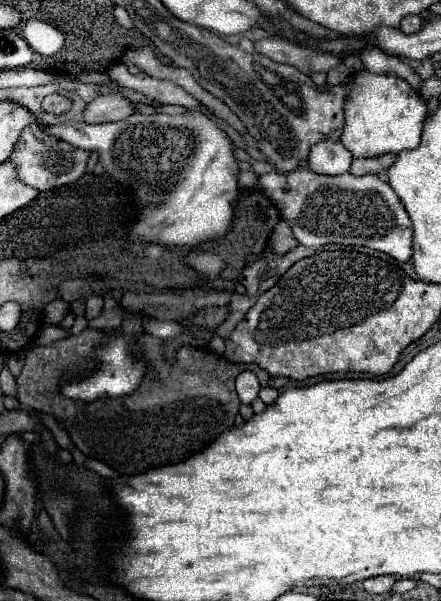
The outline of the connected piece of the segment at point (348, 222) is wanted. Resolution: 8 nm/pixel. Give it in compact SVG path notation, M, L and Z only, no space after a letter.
M295 169L285 175L263 173L259 183L273 205L289 223L295 239L303 247L321 247L327 243L363 245L383 251L397 261L411 259L411 221L403 203L389 183L377 175L317 175L309 169Z

